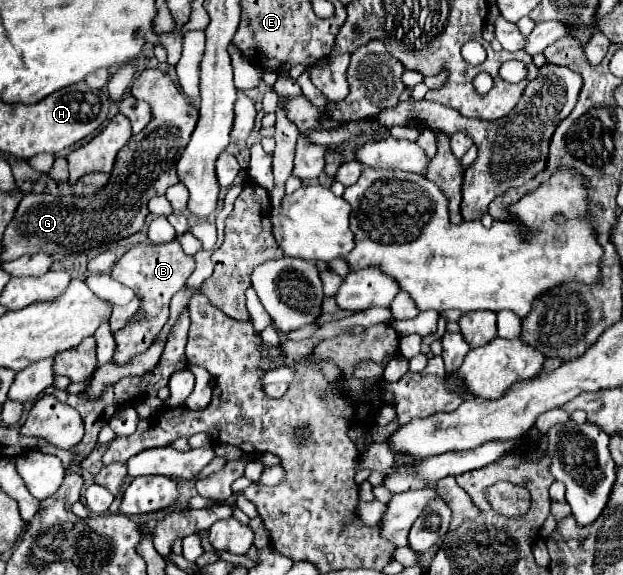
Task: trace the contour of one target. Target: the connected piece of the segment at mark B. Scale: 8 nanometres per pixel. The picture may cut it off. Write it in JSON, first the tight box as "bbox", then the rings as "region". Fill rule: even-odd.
{"bbox":[112,240,196,364],"region":[[[178,240],[168,242],[168,244],[160,244],[154,246],[150,242],[138,244],[134,248],[130,248],[112,268],[112,278],[122,282],[124,286],[132,288],[136,296],[140,296],[140,308],[136,312],[134,318],[128,320],[128,324],[118,330],[114,334],[116,340],[116,352],[112,362],[114,364],[128,364],[128,360],[132,360],[132,356],[142,354],[152,340],[156,340],[156,336],[160,334],[160,328],[164,328],[164,324],[168,322],[168,302],[170,298],[184,288],[188,276],[194,272],[196,262],[192,256],[184,254],[182,246]]]}

